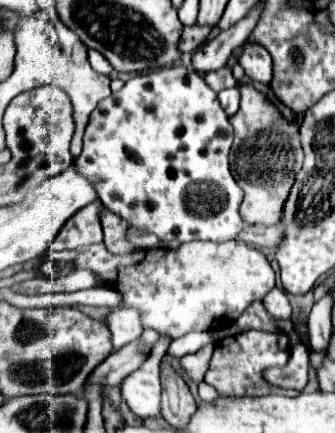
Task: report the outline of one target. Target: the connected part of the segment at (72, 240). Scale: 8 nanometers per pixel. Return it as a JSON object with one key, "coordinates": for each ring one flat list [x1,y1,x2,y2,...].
{"coordinates":[[100,202,88,204,88,208,82,208,64,224,64,228,56,234,56,240,52,240,52,250,74,250,82,248,94,242,102,240,102,228,98,218]]}

